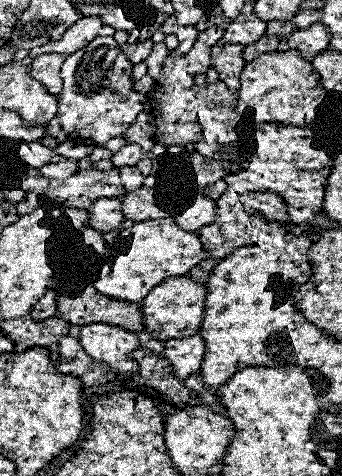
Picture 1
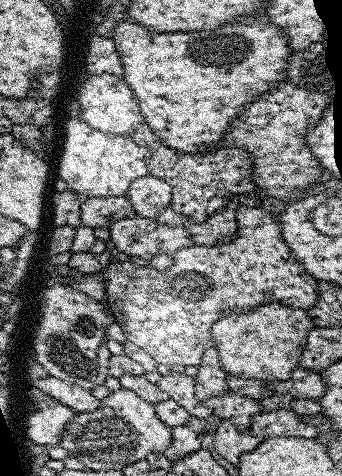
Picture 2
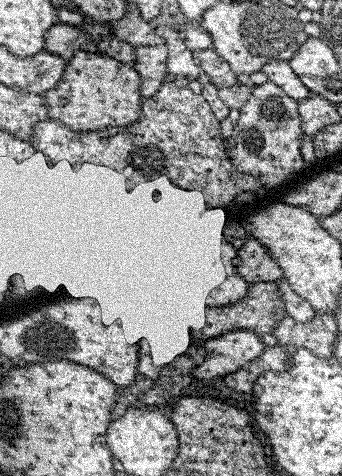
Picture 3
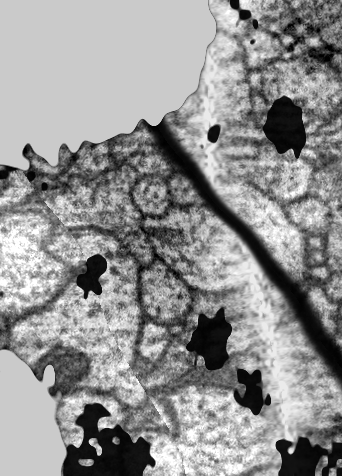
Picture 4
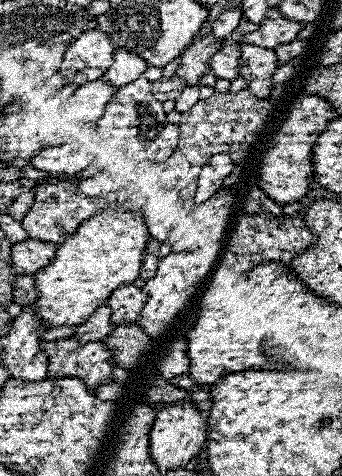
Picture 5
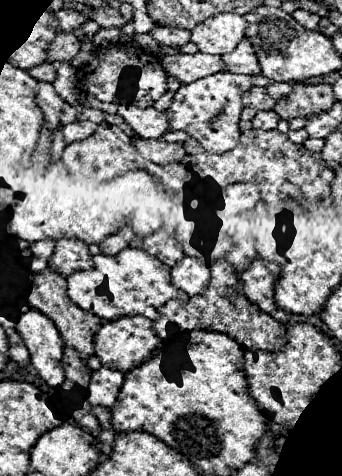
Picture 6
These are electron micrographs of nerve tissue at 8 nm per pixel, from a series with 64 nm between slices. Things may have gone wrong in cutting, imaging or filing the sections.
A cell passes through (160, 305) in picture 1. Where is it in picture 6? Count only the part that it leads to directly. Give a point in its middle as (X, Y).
(123, 343)

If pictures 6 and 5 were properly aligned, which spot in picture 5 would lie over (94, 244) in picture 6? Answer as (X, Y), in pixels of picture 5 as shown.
(140, 281)

